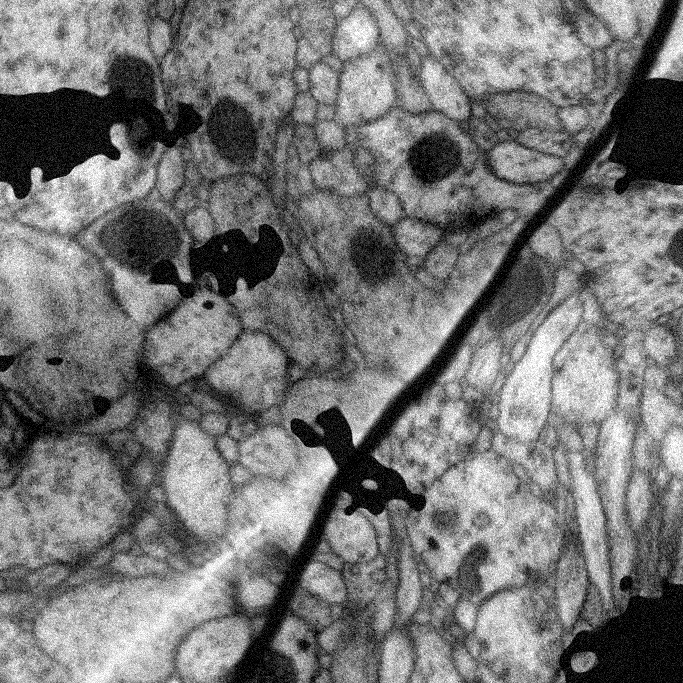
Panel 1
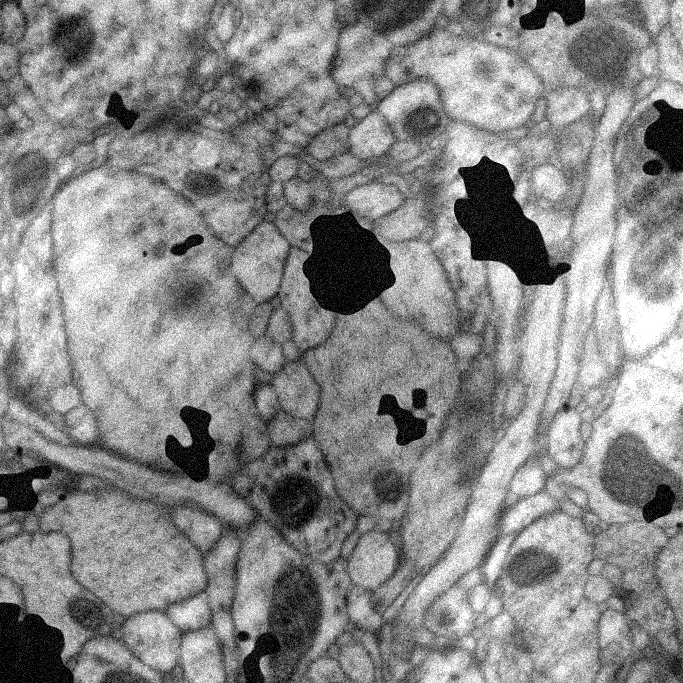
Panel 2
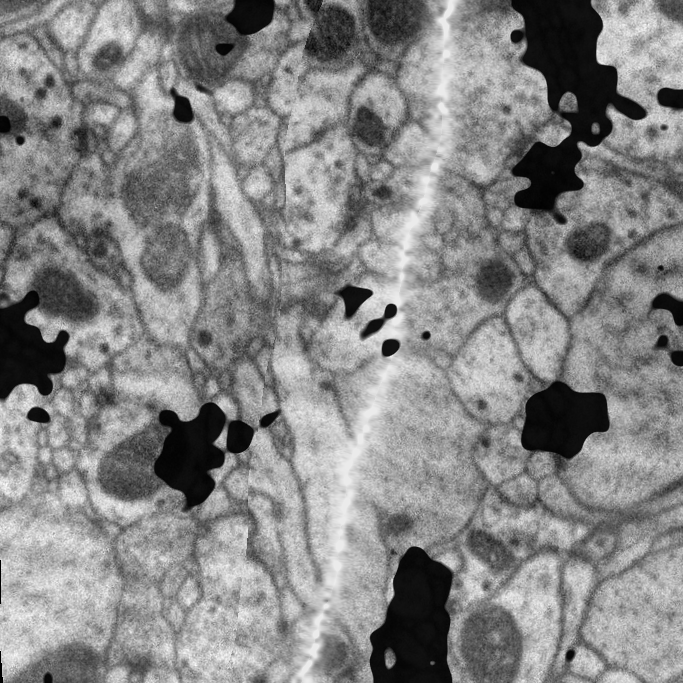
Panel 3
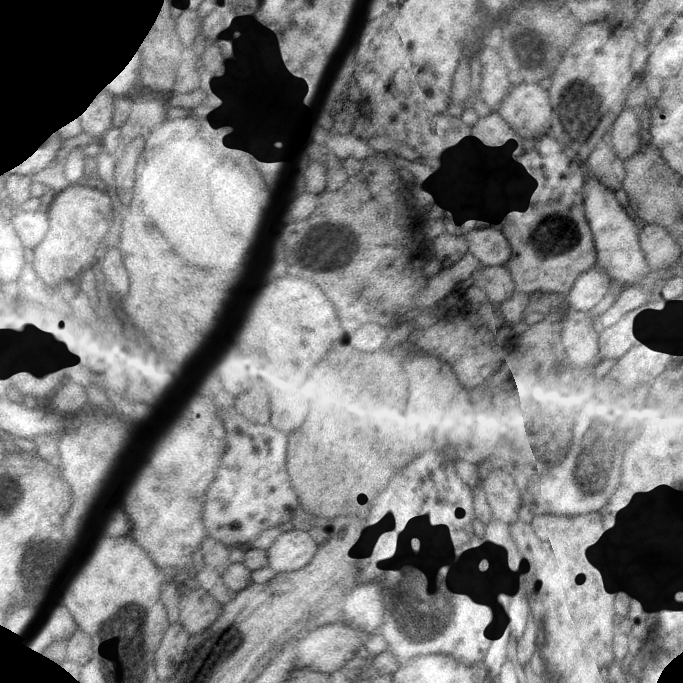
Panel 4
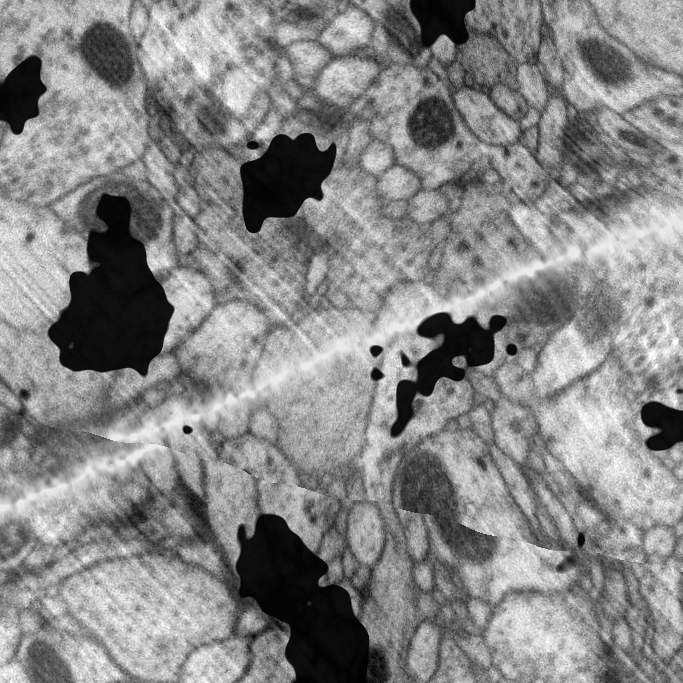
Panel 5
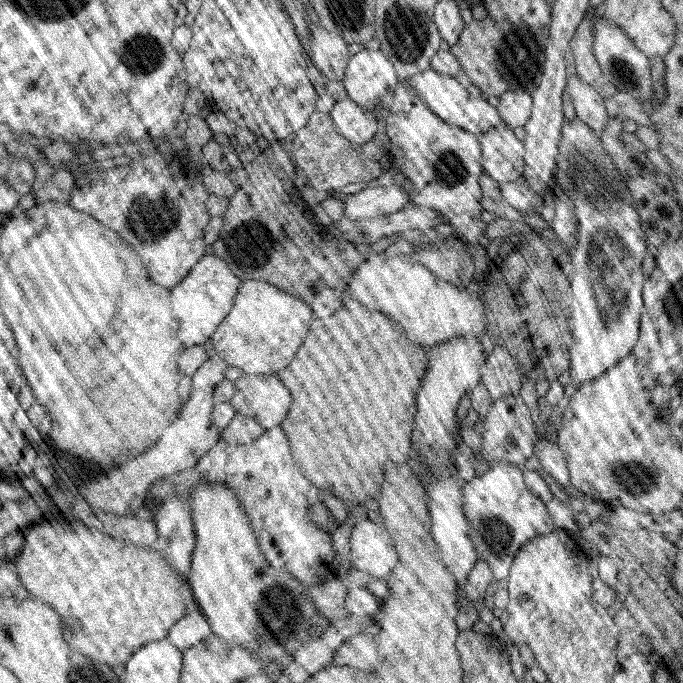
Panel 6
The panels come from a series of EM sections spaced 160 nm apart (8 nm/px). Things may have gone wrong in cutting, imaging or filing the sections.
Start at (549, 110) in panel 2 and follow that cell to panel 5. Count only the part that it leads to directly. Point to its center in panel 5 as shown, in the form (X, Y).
(514, 105)

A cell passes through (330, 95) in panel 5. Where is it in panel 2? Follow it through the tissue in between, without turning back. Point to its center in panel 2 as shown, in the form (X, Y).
(370, 140)

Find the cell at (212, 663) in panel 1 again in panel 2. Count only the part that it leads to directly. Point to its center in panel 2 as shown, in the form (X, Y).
(151, 637)

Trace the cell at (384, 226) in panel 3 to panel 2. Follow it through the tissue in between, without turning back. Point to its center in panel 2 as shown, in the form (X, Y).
(369, 201)

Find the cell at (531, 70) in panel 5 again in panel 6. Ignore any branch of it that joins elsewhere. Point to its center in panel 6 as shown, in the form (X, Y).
(588, 105)

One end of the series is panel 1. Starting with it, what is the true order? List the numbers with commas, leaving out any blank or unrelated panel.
1, 5, 4, 6, 3, 2

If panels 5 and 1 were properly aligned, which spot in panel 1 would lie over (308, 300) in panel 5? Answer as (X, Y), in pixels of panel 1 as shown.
(338, 348)

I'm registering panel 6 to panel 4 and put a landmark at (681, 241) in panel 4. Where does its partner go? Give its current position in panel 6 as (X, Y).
(537, 87)

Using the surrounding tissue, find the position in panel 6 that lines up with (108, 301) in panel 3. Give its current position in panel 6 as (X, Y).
(669, 296)

